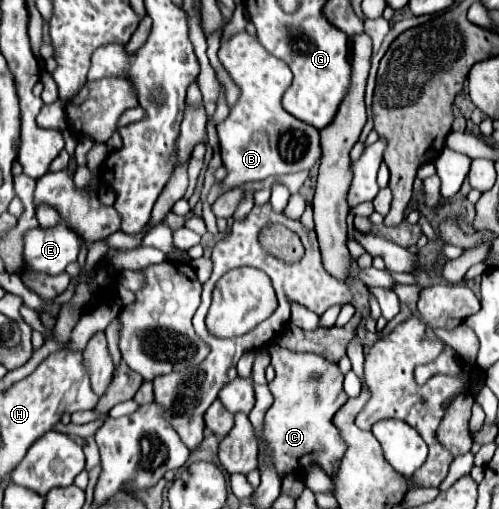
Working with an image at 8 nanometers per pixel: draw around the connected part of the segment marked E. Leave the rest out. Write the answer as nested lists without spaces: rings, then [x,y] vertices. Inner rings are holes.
[[[64,223],[54,227],[36,227],[24,233],[24,273],[32,275],[32,269],[46,275],[60,275],[68,263],[76,261],[80,241],[74,231]]]

